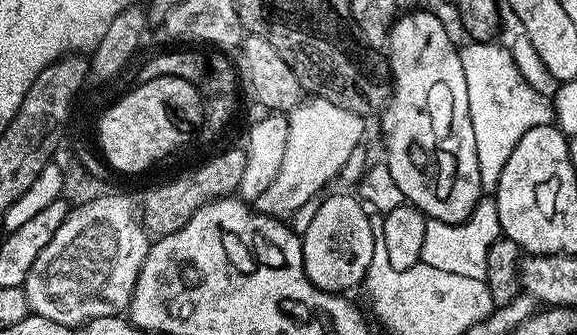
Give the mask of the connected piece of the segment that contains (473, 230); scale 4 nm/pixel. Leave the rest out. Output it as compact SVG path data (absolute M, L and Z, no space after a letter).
M480 196L477 207L471 212L470 218L461 224L445 224L440 220L428 220L425 238L422 244L422 264L440 268L453 275L468 276L469 279L486 280L486 260L489 247L501 236L497 207L494 196Z

